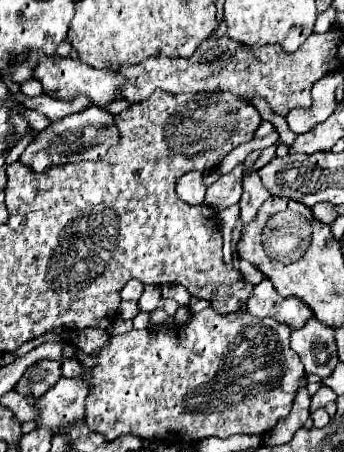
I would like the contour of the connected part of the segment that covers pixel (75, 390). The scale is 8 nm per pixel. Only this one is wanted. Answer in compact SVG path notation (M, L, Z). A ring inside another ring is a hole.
M62 377L44 397L40 399L28 397L28 401L40 407L40 417L36 419L36 425L50 427L56 433L66 425L84 419L86 395L88 395L88 387L82 379Z

